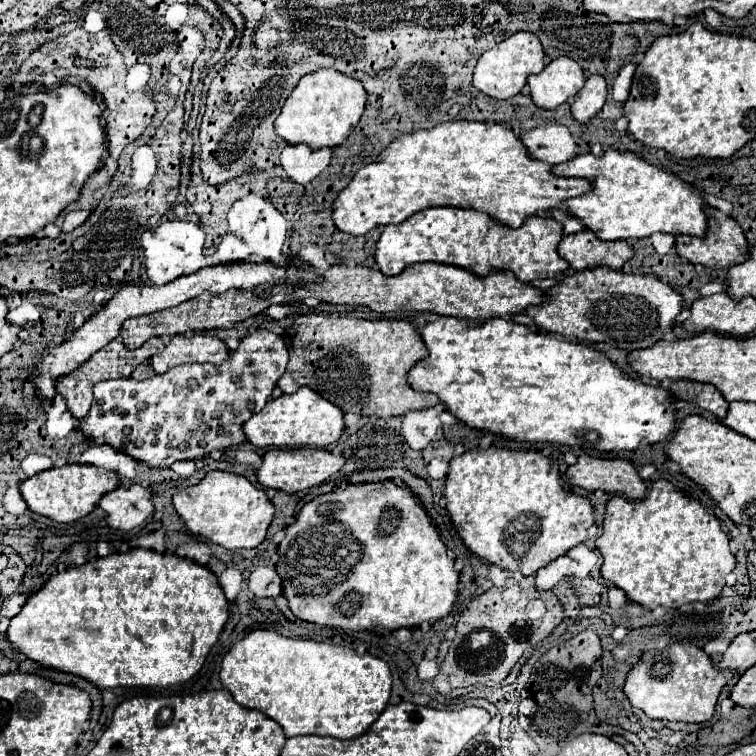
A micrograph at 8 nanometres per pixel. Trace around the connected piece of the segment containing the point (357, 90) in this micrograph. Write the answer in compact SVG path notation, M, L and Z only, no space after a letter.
M320 69L300 79L292 95L286 99L280 117L274 121L276 133L290 145L306 143L310 149L338 147L358 125L366 105L362 83L336 69Z

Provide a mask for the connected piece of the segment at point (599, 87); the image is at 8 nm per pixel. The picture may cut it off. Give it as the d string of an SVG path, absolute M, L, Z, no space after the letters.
M592 75L586 79L586 85L582 87L580 93L576 93L572 101L572 115L576 121L586 123L592 119L604 105L606 101L606 81L602 75Z

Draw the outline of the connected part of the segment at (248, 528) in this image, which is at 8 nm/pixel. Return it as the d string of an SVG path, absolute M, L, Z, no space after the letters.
M224 471L206 473L198 485L178 491L172 503L192 535L230 551L258 547L274 517L274 507L262 489L256 489L246 477Z

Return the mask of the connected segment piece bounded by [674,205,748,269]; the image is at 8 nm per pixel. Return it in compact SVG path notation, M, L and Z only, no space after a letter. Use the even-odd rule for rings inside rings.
M704 205L706 217L708 217L708 231L704 237L692 237L692 235L678 235L676 237L676 253L684 259L688 259L694 265L704 265L710 269L728 269L732 265L744 263L748 259L748 243L742 233L742 227L726 213Z

